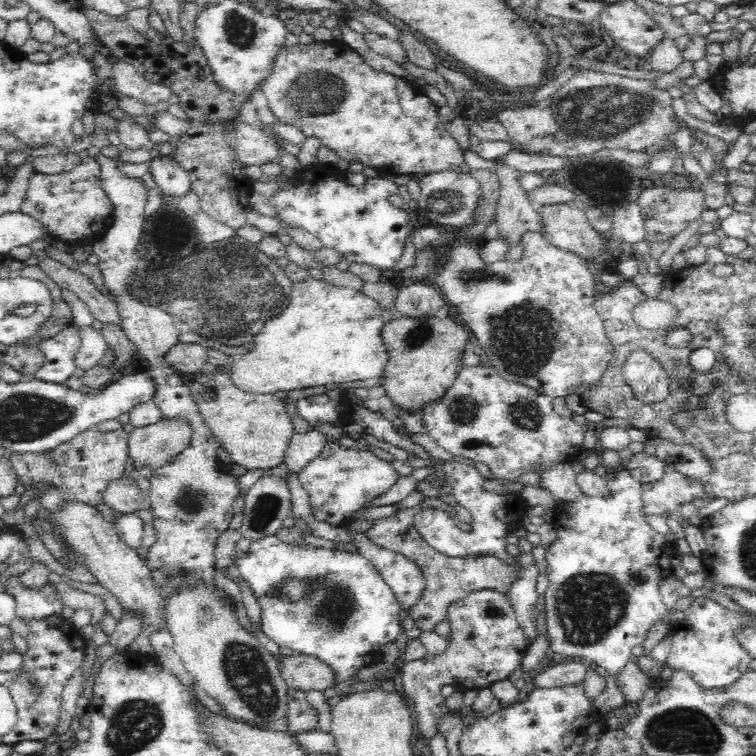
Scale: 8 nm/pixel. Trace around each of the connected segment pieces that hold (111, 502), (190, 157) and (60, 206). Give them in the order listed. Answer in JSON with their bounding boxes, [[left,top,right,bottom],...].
[[103,476,149,514],[171,118,253,230],[19,156,113,248]]

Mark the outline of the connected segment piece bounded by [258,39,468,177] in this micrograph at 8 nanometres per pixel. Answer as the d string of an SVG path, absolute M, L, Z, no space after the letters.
M343 40L314 41L312 44L301 44L298 42L298 44L292 44L292 46L286 46L284 43L275 54L274 62L268 68L266 76L259 82L258 91L266 97L268 108L276 116L277 123L290 124L290 126L298 128L306 138L316 138L320 146L330 148L338 158L342 158L346 162L358 162L358 164L364 166L365 170L374 168L384 177L386 174L398 174L398 176L410 176L410 174L430 175L442 171L468 173L468 166L464 162L465 150L457 143L457 140L450 132L448 132L446 126L440 122L438 119L439 106L426 95L423 88L417 86L415 83L409 82L403 77L374 70L374 68L371 68L364 62L364 58L358 52L346 45Z

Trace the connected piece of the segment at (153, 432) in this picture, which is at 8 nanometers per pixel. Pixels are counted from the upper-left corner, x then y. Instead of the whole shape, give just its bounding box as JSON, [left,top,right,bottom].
[129,418,194,470]

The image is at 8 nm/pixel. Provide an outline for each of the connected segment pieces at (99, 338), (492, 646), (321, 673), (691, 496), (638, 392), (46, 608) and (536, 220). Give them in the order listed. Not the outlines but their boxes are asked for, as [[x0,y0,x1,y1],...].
[[73,324,107,369],[397,588,528,741],[278,654,339,692],[642,464,705,518],[622,350,670,405],[5,576,64,620],[494,157,544,247]]

